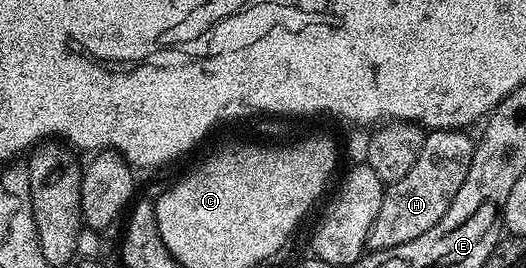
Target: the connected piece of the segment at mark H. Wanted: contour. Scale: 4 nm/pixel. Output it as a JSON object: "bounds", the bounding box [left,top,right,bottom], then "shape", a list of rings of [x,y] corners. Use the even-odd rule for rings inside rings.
{"bounds":[368,128,475,251],"shape":[[[443,128],[426,135],[415,166],[385,189],[379,214],[369,231],[368,247],[372,251],[403,246],[403,242],[411,242],[411,238],[419,238],[419,234],[431,230],[431,226],[447,214],[447,206],[451,206],[455,194],[459,194],[459,186],[463,186],[463,178],[467,178],[471,166],[475,140],[469,134],[465,130]]]}

